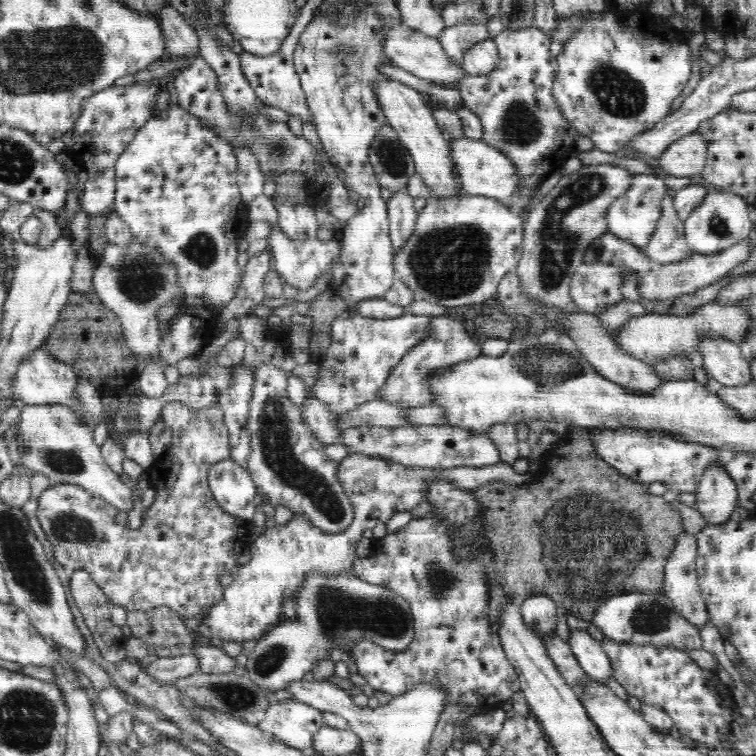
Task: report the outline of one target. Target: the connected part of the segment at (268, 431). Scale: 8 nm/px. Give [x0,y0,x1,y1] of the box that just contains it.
[247,364,354,533]

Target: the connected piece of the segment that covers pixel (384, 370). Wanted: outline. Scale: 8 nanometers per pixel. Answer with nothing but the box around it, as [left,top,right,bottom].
[312,310,430,415]

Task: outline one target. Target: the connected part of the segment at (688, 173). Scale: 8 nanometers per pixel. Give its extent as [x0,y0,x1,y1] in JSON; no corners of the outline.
[659,134,707,179]

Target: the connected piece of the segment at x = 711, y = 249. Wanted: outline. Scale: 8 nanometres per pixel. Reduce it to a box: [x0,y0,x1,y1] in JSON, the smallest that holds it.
[683,190,752,255]

